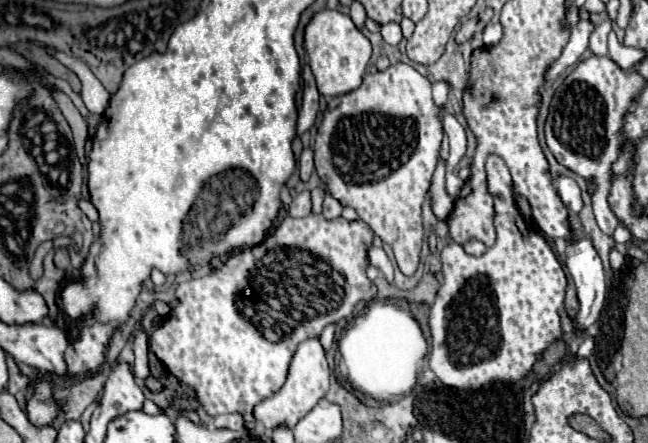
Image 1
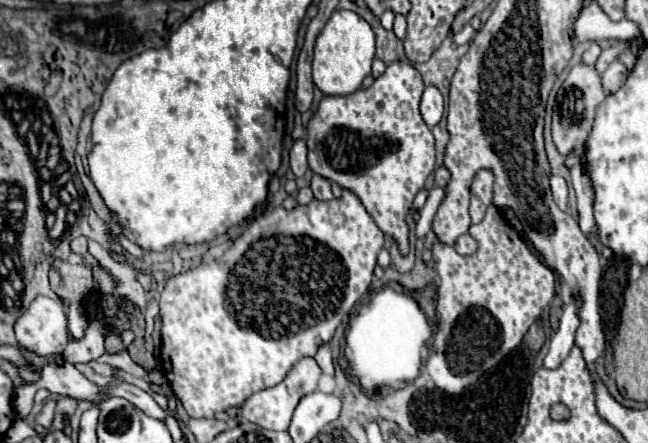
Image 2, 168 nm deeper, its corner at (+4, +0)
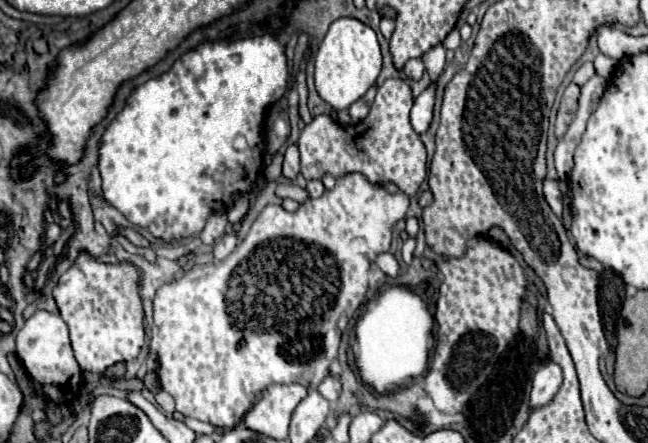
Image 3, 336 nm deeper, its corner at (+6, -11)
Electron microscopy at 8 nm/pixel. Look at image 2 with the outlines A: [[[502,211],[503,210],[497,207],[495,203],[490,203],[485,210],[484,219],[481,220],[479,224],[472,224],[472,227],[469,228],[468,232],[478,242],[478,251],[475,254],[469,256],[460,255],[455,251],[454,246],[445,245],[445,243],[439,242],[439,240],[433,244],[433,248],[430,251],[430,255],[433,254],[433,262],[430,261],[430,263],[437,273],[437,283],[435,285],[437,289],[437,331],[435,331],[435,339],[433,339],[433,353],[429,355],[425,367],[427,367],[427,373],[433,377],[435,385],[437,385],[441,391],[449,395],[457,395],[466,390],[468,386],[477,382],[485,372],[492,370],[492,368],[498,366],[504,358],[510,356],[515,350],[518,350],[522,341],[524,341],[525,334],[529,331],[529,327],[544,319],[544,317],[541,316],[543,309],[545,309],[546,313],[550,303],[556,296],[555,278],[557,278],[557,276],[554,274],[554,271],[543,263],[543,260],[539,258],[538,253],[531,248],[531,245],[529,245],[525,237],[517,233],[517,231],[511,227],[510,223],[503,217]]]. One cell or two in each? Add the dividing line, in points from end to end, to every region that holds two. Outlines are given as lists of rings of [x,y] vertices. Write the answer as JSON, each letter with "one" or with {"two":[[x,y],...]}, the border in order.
{"A":"one"}

